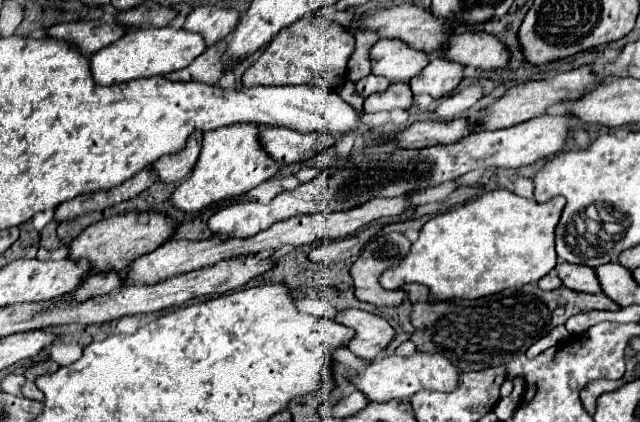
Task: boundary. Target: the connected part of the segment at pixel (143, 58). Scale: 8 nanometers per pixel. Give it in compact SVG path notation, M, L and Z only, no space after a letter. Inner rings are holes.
M147 27L125 33L121 39L113 41L111 45L99 49L89 57L91 77L99 85L117 85L125 81L133 81L139 77L153 77L171 71L179 71L187 67L197 55L205 51L203 37L189 31L175 31L173 27Z

